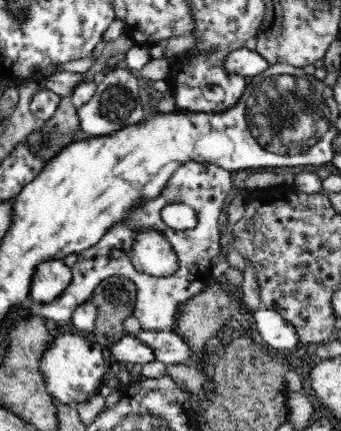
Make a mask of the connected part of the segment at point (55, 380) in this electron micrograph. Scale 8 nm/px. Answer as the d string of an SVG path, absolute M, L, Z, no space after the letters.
M77 331L75 335L64 333L56 337L51 347L44 351L40 361L40 372L44 376L46 389L58 403L75 407L77 403L84 403L92 395L99 393L104 374L108 370L102 356L103 345L103 341L97 338L89 339L89 335Z

